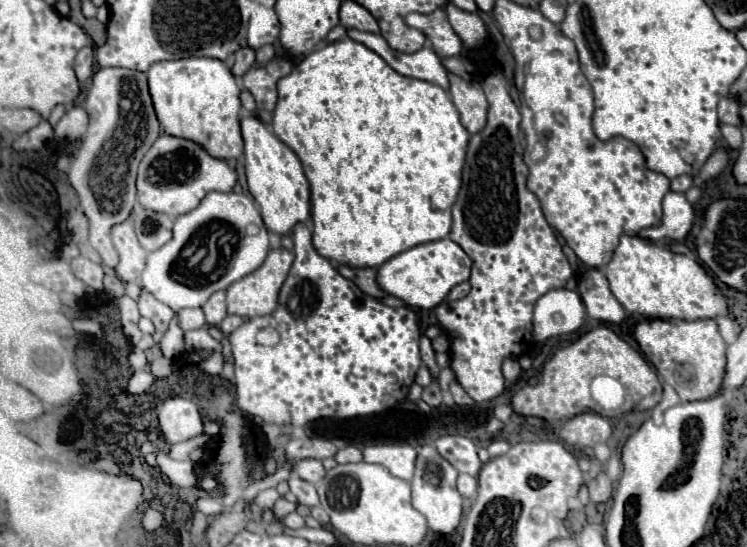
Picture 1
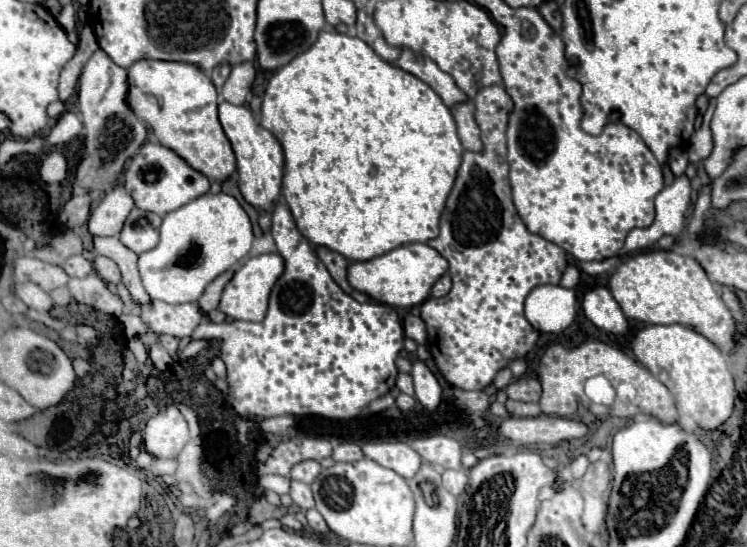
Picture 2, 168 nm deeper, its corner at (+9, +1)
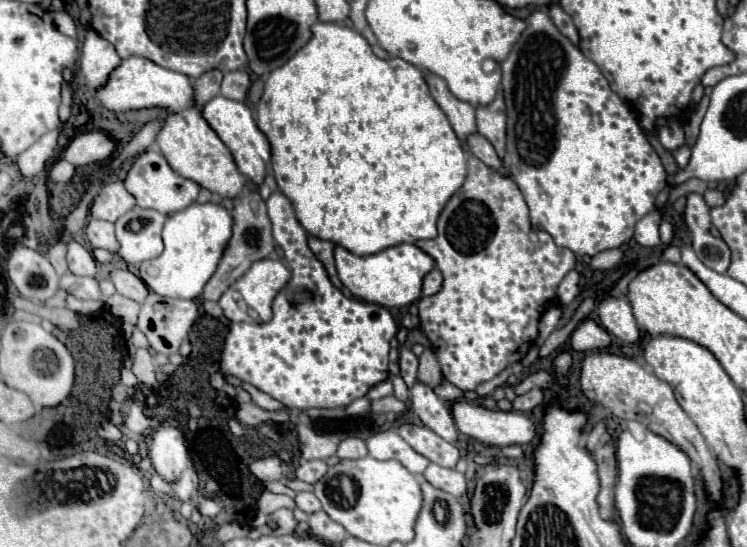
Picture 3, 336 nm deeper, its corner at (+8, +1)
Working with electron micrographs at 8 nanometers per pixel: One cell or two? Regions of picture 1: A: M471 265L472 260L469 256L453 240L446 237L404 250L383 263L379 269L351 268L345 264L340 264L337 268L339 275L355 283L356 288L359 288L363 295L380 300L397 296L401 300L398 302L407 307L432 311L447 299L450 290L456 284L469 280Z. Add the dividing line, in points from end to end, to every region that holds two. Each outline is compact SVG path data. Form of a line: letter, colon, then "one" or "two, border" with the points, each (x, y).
A: two, border (378, 269), (375, 276), (376, 284), (387, 296)

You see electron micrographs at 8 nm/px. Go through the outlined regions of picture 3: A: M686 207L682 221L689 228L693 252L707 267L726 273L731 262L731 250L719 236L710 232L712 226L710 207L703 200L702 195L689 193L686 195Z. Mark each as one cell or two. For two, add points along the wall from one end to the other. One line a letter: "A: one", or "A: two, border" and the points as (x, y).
A: one

